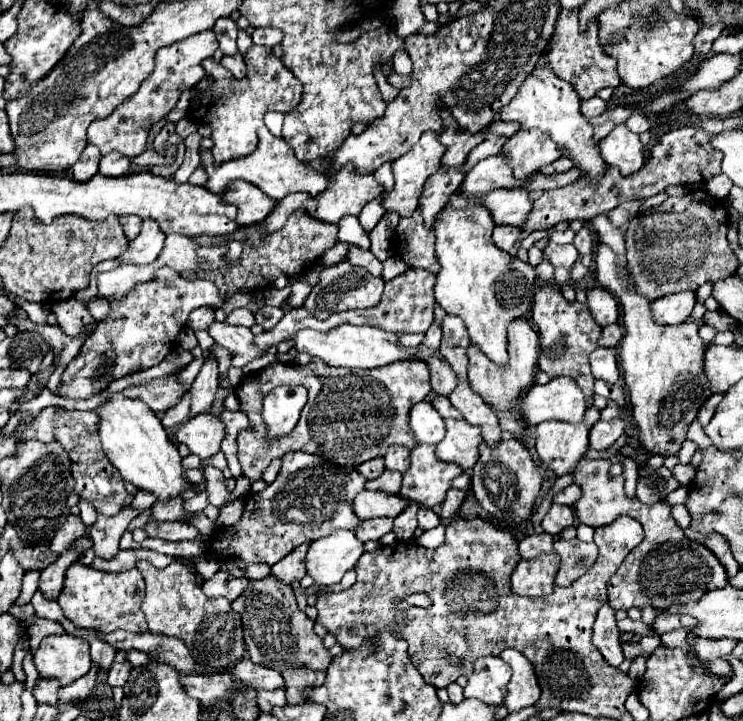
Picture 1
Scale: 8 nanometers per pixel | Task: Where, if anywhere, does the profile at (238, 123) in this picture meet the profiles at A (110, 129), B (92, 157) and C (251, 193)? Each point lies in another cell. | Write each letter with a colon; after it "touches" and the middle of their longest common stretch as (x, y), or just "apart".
A: touches (202, 64)
B: apart
C: apart

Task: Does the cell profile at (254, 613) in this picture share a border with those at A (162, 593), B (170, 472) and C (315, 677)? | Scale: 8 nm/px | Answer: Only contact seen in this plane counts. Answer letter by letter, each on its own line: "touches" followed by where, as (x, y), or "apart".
A: touches (241, 626)
B: apart
C: touches (303, 668)

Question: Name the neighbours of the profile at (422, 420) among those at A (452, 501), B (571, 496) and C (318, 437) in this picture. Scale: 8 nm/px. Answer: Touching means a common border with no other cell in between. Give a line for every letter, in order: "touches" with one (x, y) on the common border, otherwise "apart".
A: apart
B: apart
C: touches (408, 422)

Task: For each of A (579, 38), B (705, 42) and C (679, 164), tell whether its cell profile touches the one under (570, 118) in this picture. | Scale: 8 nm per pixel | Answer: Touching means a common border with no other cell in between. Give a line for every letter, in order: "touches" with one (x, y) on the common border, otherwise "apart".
A: touches (567, 81)
B: apart
C: touches (598, 184)

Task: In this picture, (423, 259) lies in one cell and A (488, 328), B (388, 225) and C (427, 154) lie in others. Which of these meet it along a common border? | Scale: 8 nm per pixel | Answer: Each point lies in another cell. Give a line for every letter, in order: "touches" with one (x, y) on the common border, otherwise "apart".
A: touches (435, 249)
B: touches (393, 232)
C: touches (409, 215)

